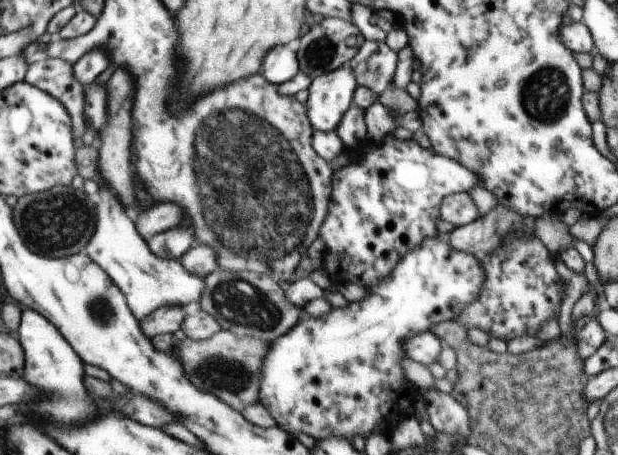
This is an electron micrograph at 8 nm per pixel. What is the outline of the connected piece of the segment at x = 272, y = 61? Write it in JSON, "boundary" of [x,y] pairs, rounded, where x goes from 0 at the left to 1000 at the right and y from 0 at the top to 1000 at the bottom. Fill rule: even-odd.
{"boundary":[[[450,101],[450,110],[437,110],[437,127],[430,127],[430,141],[426,136],[421,163],[435,182],[451,187],[474,174],[482,156],[477,114],[463,101]]]}

